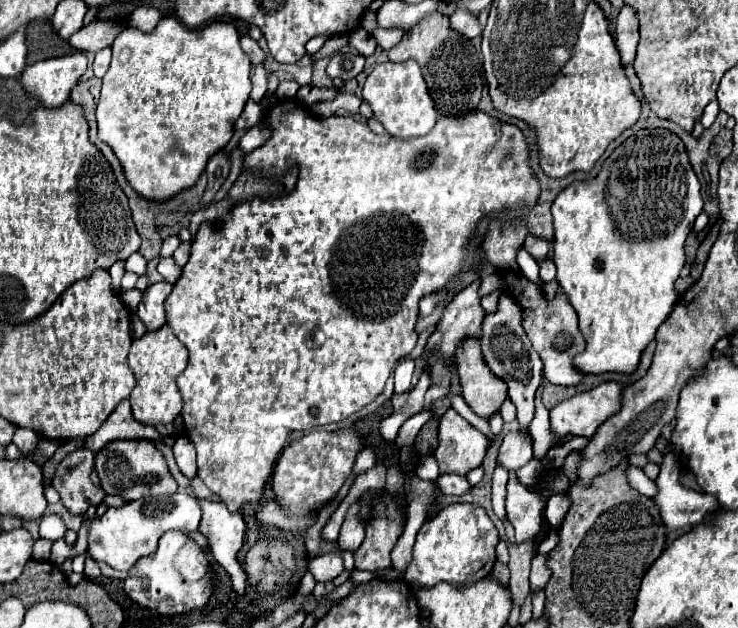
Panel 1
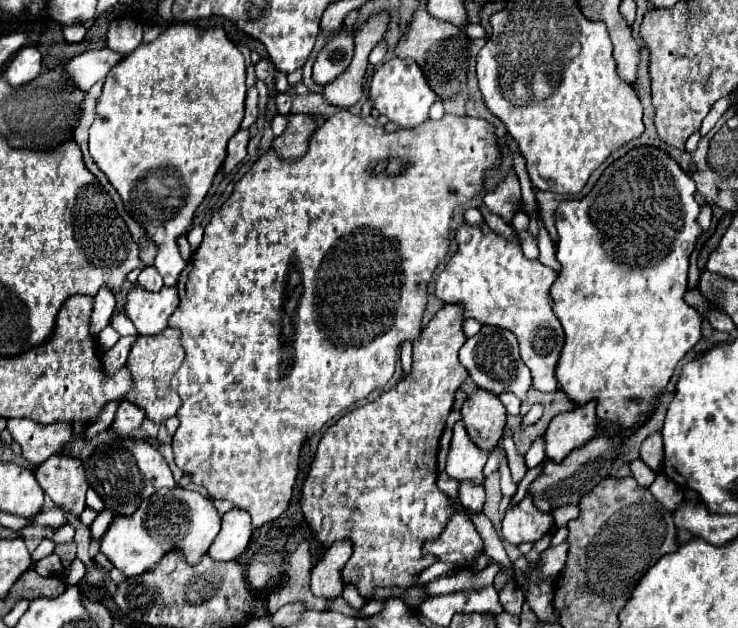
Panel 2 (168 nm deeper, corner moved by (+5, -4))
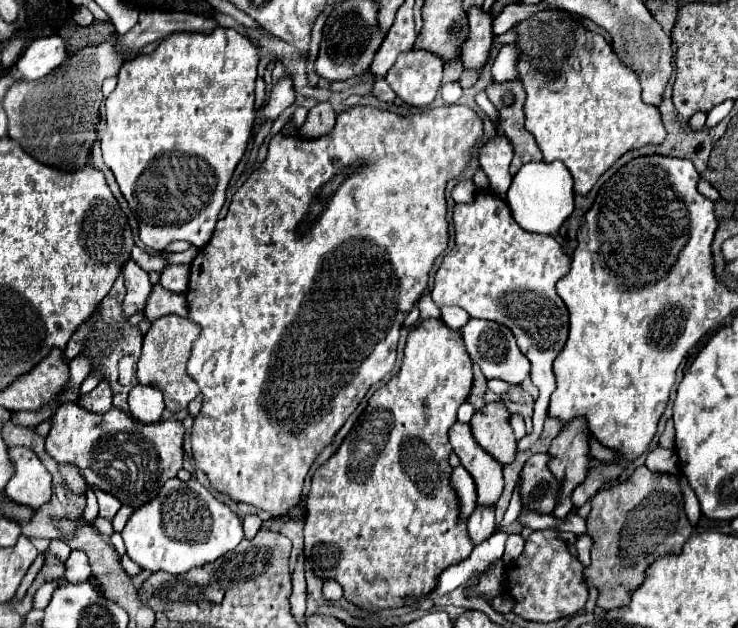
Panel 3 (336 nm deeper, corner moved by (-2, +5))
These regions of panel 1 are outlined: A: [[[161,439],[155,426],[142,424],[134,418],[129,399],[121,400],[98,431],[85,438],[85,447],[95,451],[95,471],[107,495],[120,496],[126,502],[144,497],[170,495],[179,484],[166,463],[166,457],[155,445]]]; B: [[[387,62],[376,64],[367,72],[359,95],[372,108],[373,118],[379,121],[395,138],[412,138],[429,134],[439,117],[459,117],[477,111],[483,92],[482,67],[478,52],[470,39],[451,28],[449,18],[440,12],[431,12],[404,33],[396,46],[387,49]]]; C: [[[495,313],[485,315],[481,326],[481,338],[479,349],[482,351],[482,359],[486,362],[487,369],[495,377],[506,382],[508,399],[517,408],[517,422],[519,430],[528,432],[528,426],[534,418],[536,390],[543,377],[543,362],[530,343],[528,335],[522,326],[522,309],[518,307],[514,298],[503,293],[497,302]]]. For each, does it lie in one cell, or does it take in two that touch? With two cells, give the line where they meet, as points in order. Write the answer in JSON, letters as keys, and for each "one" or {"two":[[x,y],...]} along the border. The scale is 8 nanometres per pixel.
{"A":{"two":[[154,441],[142,438],[112,439],[95,453]]},"B":{"two":[[389,60],[404,61],[406,59],[413,59],[419,65],[429,94],[440,115]]},"C":"one"}

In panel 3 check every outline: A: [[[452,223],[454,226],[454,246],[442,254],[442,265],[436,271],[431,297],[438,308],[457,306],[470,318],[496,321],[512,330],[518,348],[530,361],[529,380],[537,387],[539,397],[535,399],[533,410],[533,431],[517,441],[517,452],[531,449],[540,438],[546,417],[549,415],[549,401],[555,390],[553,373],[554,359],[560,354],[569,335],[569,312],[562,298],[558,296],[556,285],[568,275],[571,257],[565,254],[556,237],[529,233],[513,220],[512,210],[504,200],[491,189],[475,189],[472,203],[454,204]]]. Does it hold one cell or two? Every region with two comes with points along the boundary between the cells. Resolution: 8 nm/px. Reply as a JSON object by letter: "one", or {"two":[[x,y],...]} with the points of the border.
{"A":"one"}

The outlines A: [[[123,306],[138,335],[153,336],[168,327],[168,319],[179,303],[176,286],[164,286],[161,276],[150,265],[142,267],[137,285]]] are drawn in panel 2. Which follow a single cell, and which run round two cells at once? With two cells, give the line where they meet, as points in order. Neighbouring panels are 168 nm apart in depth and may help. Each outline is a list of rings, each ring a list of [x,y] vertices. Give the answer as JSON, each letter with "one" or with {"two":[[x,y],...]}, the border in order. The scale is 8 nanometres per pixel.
{"A":{"two":[[137,285],[148,291],[156,291],[163,287]]}}

